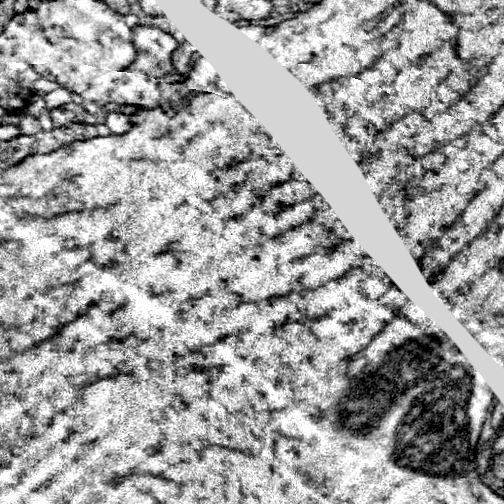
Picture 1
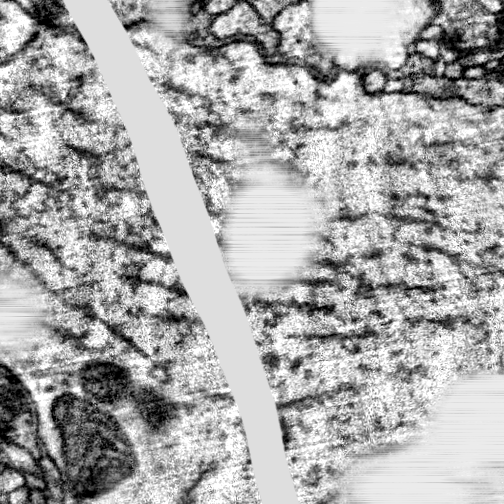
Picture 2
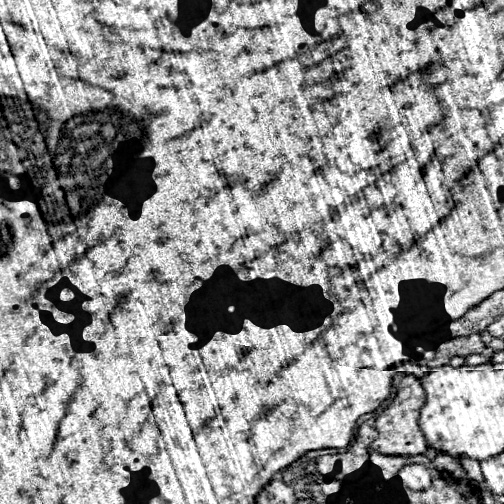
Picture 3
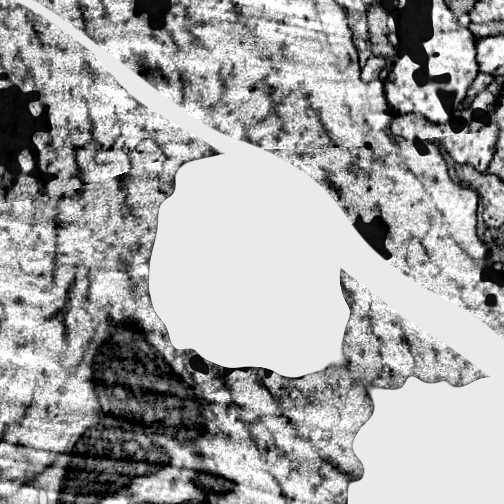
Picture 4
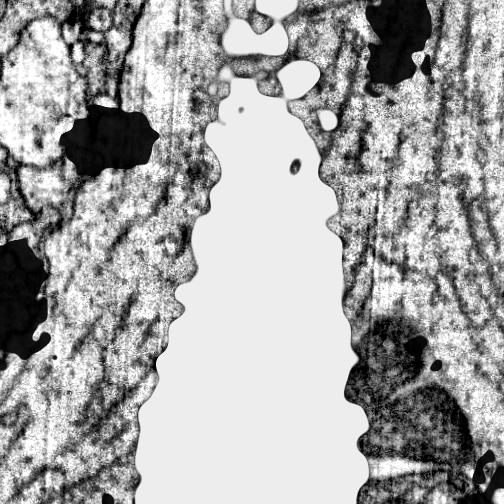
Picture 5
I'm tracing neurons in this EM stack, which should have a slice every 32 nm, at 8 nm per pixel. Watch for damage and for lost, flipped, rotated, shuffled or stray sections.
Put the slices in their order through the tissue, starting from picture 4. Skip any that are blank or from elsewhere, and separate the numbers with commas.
4, 3, 5, 1, 2

